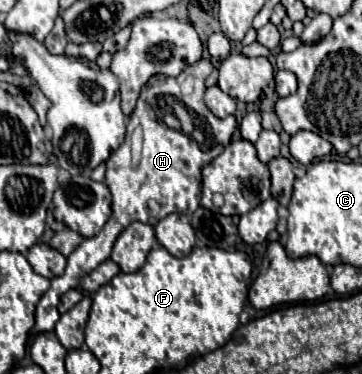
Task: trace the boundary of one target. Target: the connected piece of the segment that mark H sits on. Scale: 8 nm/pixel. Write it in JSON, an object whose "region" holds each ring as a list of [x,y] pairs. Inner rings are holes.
{"region":[[[200,59],[194,65],[186,67],[178,77],[168,77],[168,75],[154,75],[140,91],[140,97],[136,101],[136,107],[132,111],[132,115],[128,117],[128,133],[126,133],[126,141],[112,151],[112,155],[106,159],[106,187],[112,193],[112,215],[108,219],[108,223],[102,227],[102,231],[94,237],[82,239],[80,247],[76,247],[76,251],[68,257],[68,265],[66,271],[60,277],[50,279],[50,289],[58,293],[58,297],[62,293],[66,293],[68,289],[78,289],[78,281],[94,270],[102,261],[106,261],[110,257],[112,251],[112,243],[114,239],[120,235],[120,231],[132,223],[132,221],[142,221],[148,225],[156,225],[160,221],[160,215],[166,217],[170,213],[184,213],[184,215],[192,215],[192,211],[196,211],[196,207],[200,207],[200,197],[202,197],[202,167],[208,165],[214,157],[218,157],[224,147],[230,143],[232,133],[236,131],[236,117],[228,115],[226,119],[216,119],[216,117],[204,117],[206,123],[206,135],[204,135],[204,145],[194,141],[190,135],[170,129],[166,127],[162,121],[158,121],[156,113],[154,113],[154,101],[158,99],[158,95],[172,95],[182,99],[182,83],[186,79],[192,81],[192,95],[202,95],[204,93],[204,81],[210,75],[210,71],[214,69],[214,65],[210,63],[210,59]],[[136,127],[142,127],[142,135],[144,135],[144,145],[142,145],[142,157],[140,157],[140,165],[134,169],[132,167],[132,155],[130,155],[130,137],[132,131]],[[150,201],[160,205],[160,211],[154,215],[150,211]]]}

